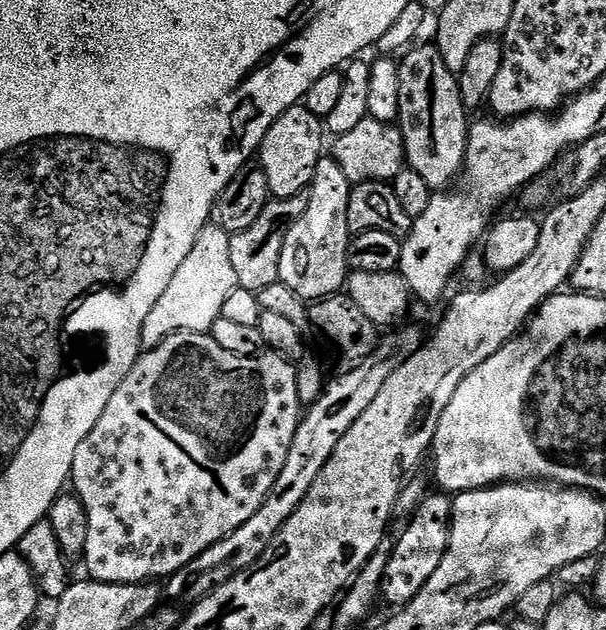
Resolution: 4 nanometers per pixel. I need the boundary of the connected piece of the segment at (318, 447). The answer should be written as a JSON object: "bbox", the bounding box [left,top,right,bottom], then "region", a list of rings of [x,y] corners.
{"bbox":[165,326,425,605],"region":[[[400,326],[391,333],[396,335],[389,336],[384,343],[382,340],[375,350],[369,353],[369,357],[365,357],[365,361],[361,361],[351,371],[342,372],[335,377],[339,379],[333,380],[332,383],[330,380],[324,386],[323,396],[314,405],[306,408],[305,414],[300,418],[299,428],[295,430],[291,448],[285,457],[285,465],[277,481],[273,481],[273,489],[269,497],[265,497],[261,509],[257,509],[257,513],[253,513],[253,517],[249,517],[249,521],[245,521],[241,529],[229,533],[229,537],[217,541],[217,545],[205,549],[205,553],[189,561],[189,565],[170,575],[165,583],[166,598],[167,595],[171,598],[168,600],[179,605],[198,603],[200,599],[225,585],[225,581],[249,569],[249,565],[253,565],[253,561],[260,559],[265,549],[269,549],[281,525],[285,525],[285,521],[289,521],[289,517],[297,513],[297,505],[301,505],[301,501],[305,501],[305,493],[313,489],[313,481],[317,481],[321,469],[325,469],[329,457],[333,457],[333,449],[337,449],[341,437],[349,433],[353,421],[357,421],[357,417],[361,417],[361,413],[365,413],[365,409],[373,405],[377,393],[381,393],[381,385],[389,381],[389,377],[407,360],[408,355],[417,353],[423,346],[425,335],[417,328],[407,326]]]}

